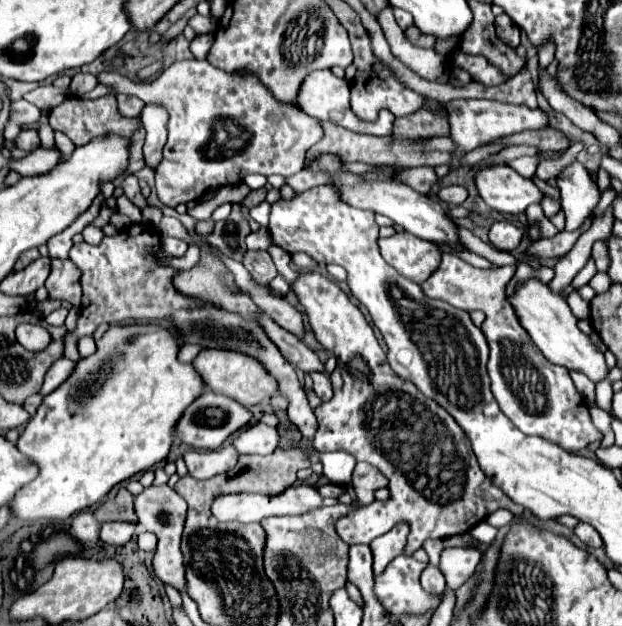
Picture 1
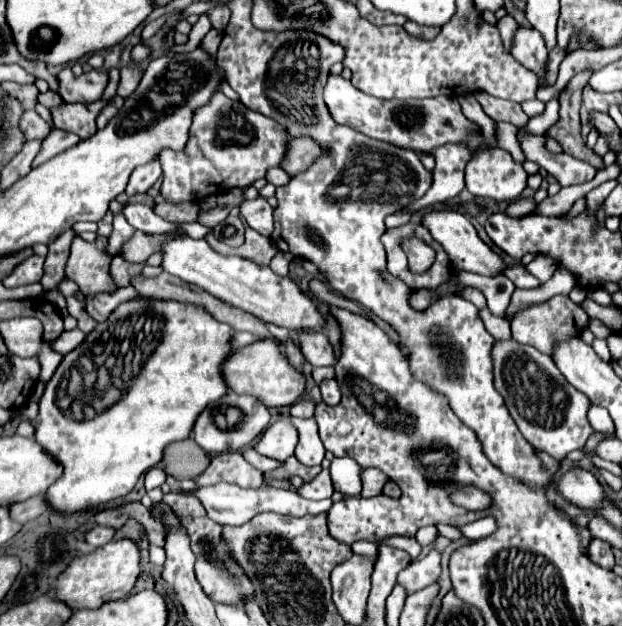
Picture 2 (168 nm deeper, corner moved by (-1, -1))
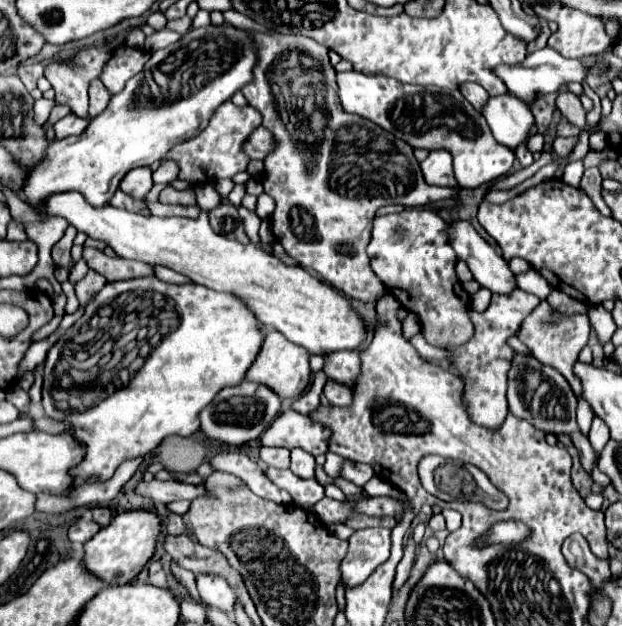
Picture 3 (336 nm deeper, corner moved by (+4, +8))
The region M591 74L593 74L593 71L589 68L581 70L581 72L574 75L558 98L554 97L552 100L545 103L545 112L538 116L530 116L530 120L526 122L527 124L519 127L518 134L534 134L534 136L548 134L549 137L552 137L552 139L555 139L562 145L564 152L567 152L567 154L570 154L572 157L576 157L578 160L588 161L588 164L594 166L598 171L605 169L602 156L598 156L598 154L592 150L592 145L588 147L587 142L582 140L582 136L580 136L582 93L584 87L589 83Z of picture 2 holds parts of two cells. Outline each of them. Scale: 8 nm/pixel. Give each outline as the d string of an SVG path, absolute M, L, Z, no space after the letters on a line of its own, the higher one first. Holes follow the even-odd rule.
M589 69L581 70L569 80L568 85L560 93L560 119L547 131L549 137L555 139L562 145L562 149L578 160L588 161L596 170L604 170L602 156L598 156L592 145L588 147L587 142L582 140L580 109L582 106L582 93L584 87L589 83L593 71Z
M554 97L545 103L545 112L538 116L530 116L530 120L525 126L519 127L518 134L534 134L534 136L542 136L552 125L556 124L560 119L560 103L559 98Z

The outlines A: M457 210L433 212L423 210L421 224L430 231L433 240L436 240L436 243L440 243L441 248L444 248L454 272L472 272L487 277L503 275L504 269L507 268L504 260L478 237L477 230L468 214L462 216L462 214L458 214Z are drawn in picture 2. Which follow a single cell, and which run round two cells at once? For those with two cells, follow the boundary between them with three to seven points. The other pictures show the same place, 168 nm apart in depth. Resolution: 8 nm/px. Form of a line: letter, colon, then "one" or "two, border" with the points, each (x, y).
A: one

